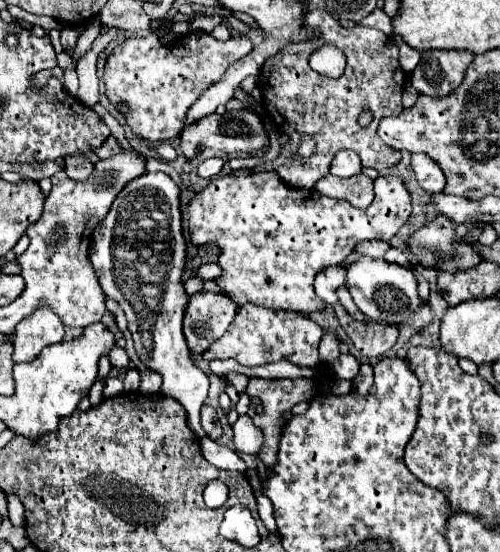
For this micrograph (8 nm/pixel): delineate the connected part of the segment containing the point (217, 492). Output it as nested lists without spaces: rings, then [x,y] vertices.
[[[210,481],[203,494],[206,506],[211,509],[220,508],[228,499],[228,493],[228,487],[222,481]]]

